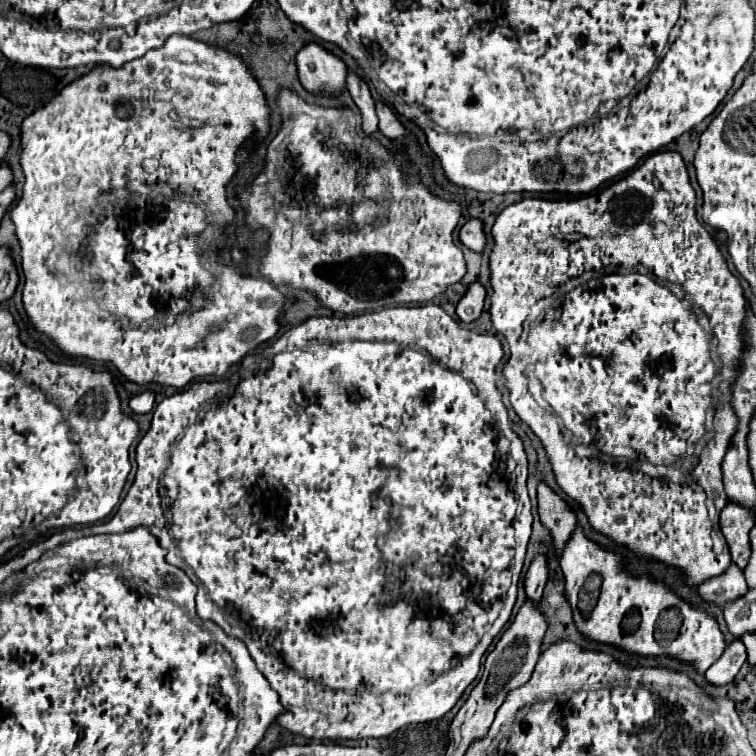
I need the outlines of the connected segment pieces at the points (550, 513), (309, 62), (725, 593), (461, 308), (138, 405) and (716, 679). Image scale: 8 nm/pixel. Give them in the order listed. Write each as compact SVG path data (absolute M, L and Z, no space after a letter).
M541 481L537 487L537 499L539 499L541 523L551 529L553 541L557 545L557 553L561 553L565 541L575 529L577 523L575 513L545 481Z
M307 43L295 57L301 85L307 91L327 91L337 95L345 87L347 67L341 57L333 55L319 43Z
M735 563L727 567L727 573L707 579L699 585L699 595L707 601L717 603L719 607L725 607L727 601L737 599L745 593L747 593L747 581L743 577L743 569L735 567Z
M475 281L475 283L471 283L467 287L465 295L457 303L457 315L459 315L459 319L463 323L471 323L471 321L475 321L481 315L485 293L487 291L485 291L485 287L479 281Z
M143 391L143 393L135 395L129 405L135 413L149 413L153 409L153 403L155 403L155 393L153 391Z
M735 639L725 645L725 651L721 653L721 657L705 671L705 677L709 683L725 685L733 681L733 677L739 673L745 661L747 661L747 649L739 639Z

